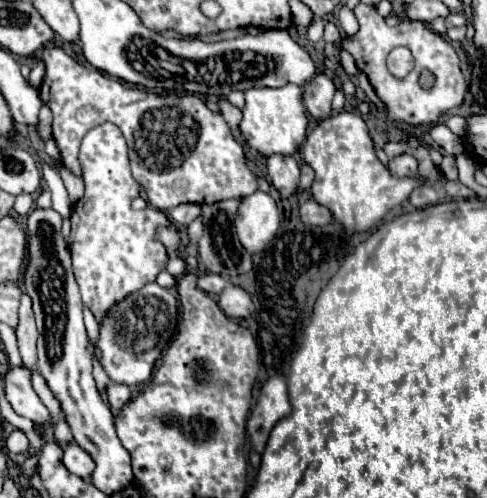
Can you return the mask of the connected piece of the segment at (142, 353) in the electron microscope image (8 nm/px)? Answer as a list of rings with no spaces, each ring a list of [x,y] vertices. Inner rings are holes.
[[[155,282],[145,284],[141,290],[113,304],[109,312],[103,316],[103,322],[99,324],[99,340],[97,340],[97,346],[101,350],[101,366],[105,374],[113,382],[127,386],[139,386],[147,382],[153,374],[155,360],[173,338],[175,328],[177,328],[177,298],[173,292],[161,288]]]

